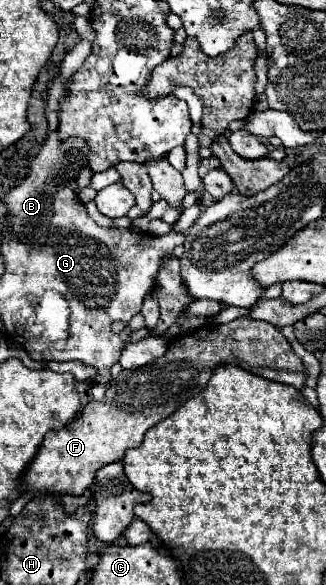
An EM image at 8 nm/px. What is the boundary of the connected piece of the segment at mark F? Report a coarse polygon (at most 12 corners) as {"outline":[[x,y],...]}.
{"outline":[[266,321],[170,341],[50,431],[22,489],[82,495],[100,467],[196,397],[220,363],[306,381]]}

